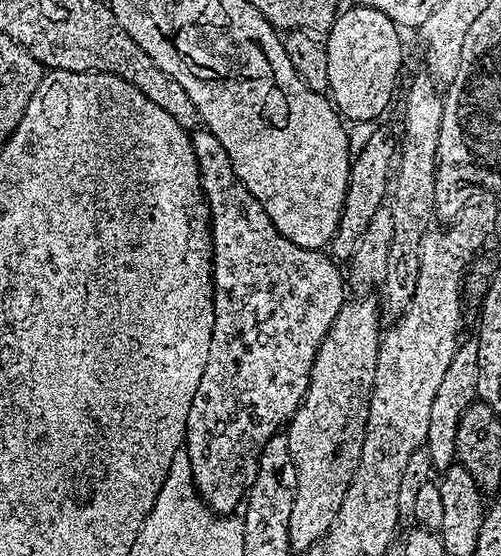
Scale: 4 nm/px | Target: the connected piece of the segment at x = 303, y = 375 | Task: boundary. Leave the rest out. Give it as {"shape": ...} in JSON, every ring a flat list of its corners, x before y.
{"shape":[[197,129,191,132,192,148,194,157,198,161,198,173,200,174,200,188,204,194,204,200,208,202,208,217,212,221,212,300,214,301,214,333,210,337,210,353,206,357,206,365,202,373,202,381,198,381,198,393,194,393,194,401,190,404,190,413,186,417,186,433,182,449,190,459,190,473,192,474,192,484,196,487,197,494,200,495,204,506,209,512,220,517,228,517,232,511,245,502,248,488,256,479,256,464,260,457,260,452,265,442,275,435,281,434,282,429,287,428,291,423,294,413,300,407,300,403,306,397,308,386,312,380,312,366,316,363,316,356,320,353,320,348,324,345,324,340,331,333,333,325,336,323,340,310,343,309,346,296,346,275,338,268,337,260,331,254,323,250,308,250,300,248,298,245,287,240,275,228,274,222,262,209,262,205,242,185,238,173,234,173,230,153,222,149,222,141,214,137,207,129]]}

